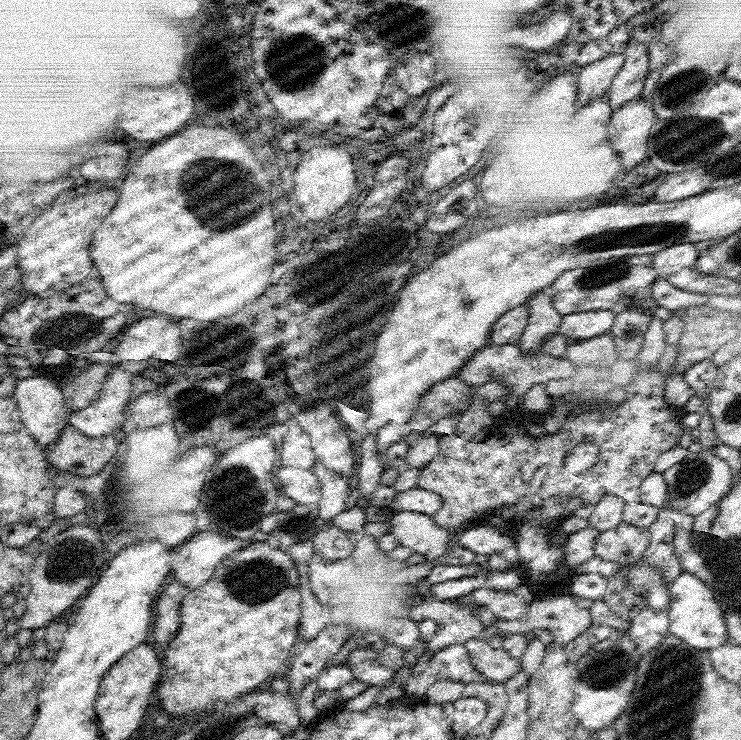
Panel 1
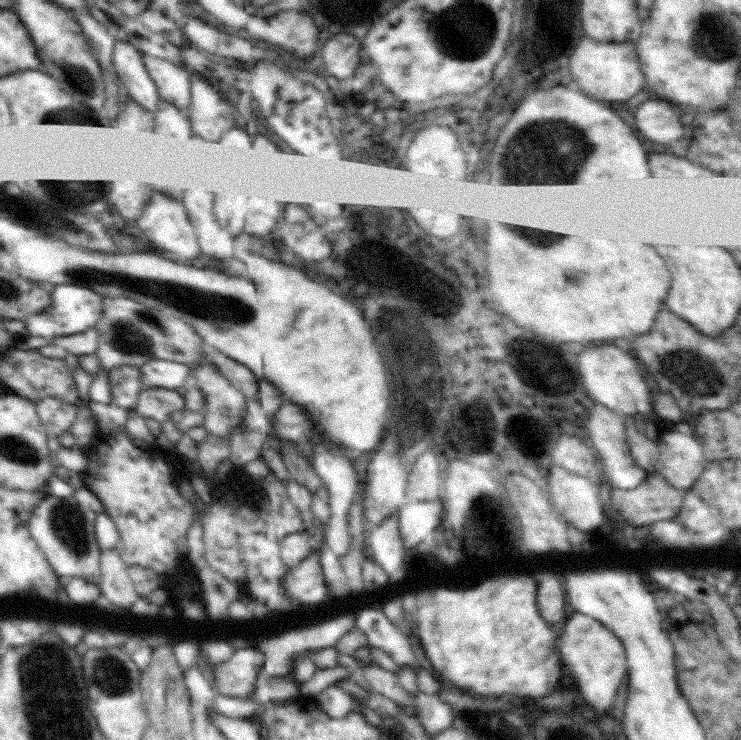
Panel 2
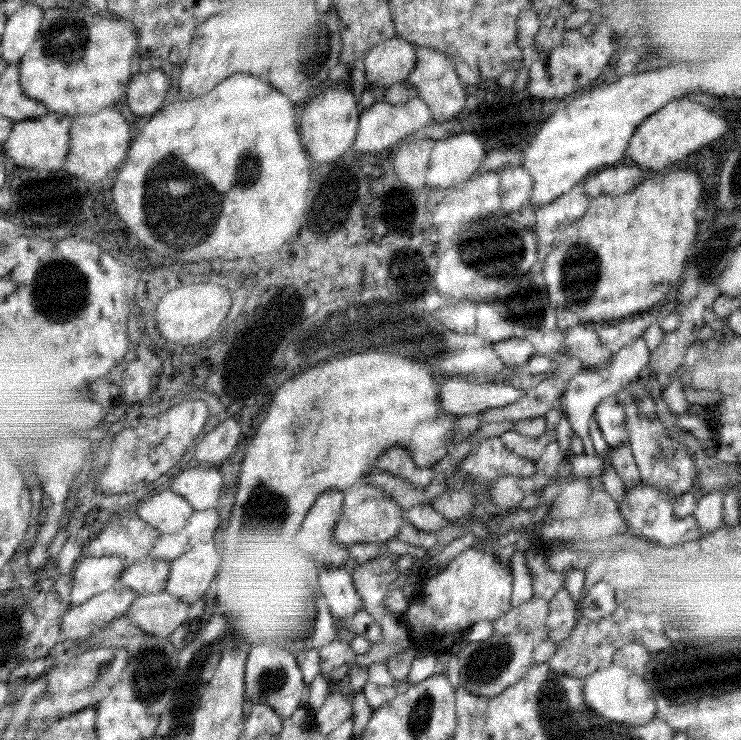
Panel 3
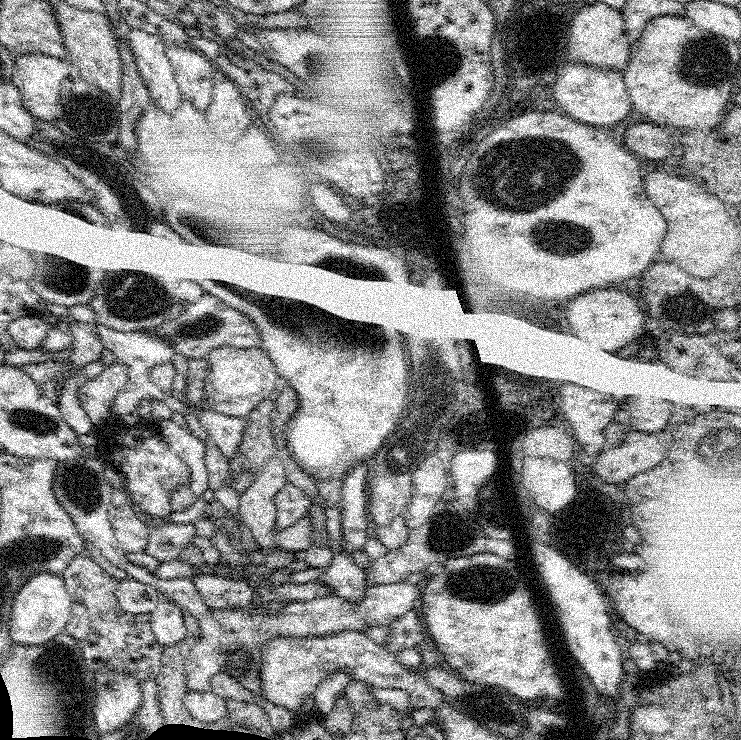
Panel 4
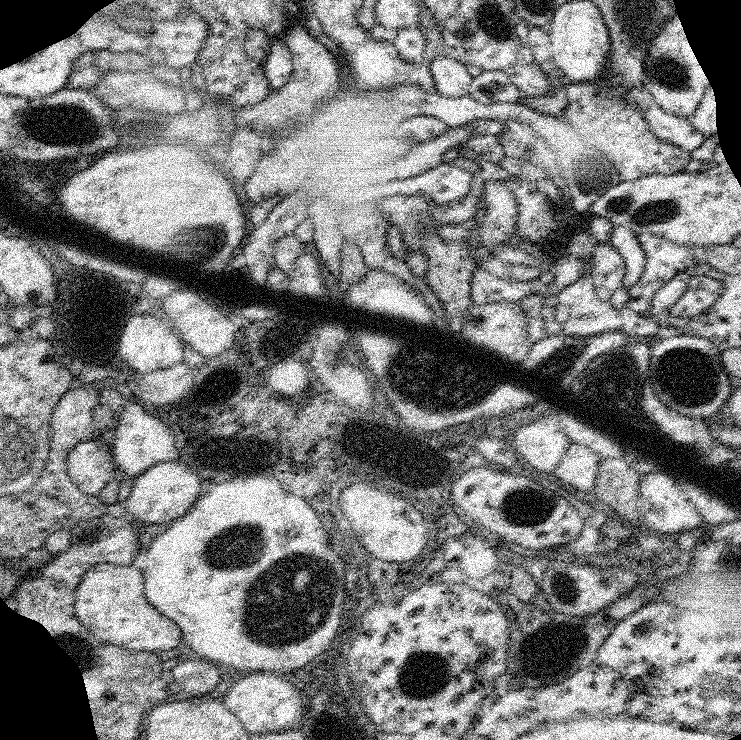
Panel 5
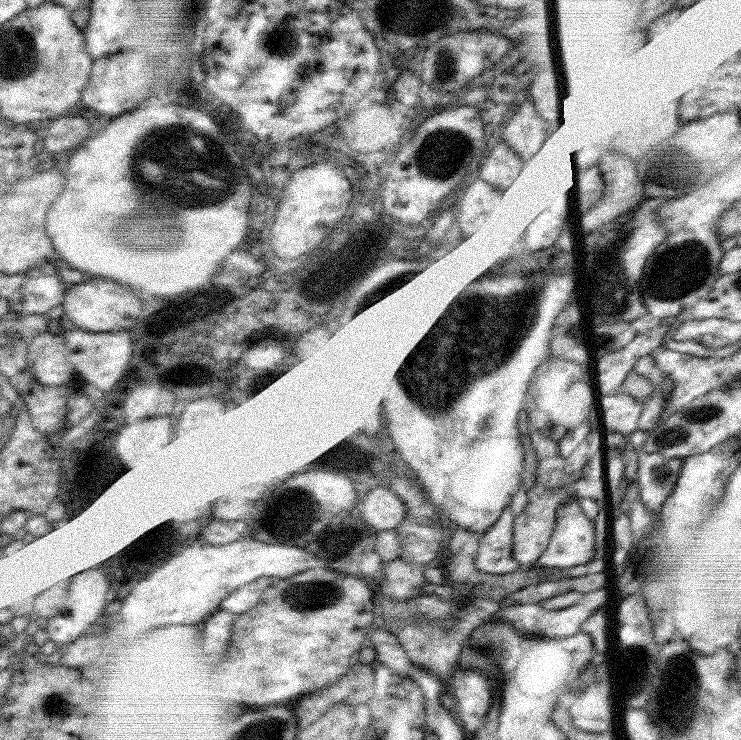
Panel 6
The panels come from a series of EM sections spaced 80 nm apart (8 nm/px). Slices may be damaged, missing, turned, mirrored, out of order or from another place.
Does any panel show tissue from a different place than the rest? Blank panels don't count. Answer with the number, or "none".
none

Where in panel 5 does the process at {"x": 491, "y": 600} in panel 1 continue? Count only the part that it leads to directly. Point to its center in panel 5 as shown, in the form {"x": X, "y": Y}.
{"x": 417, "y": 128}

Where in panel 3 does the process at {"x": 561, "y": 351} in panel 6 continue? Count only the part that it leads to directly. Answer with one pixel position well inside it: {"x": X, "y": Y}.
{"x": 316, "y": 539}

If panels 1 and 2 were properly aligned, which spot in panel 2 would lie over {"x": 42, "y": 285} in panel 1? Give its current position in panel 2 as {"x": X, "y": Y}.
{"x": 715, "y": 318}

